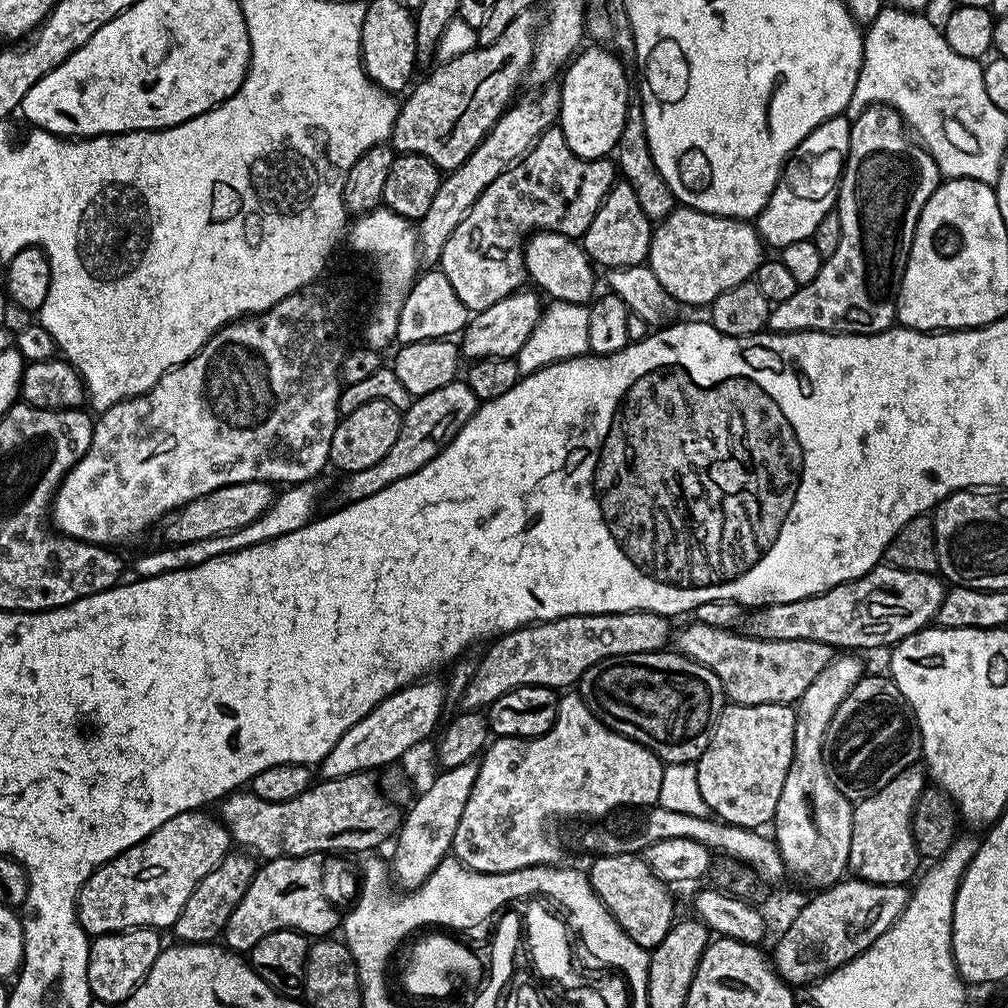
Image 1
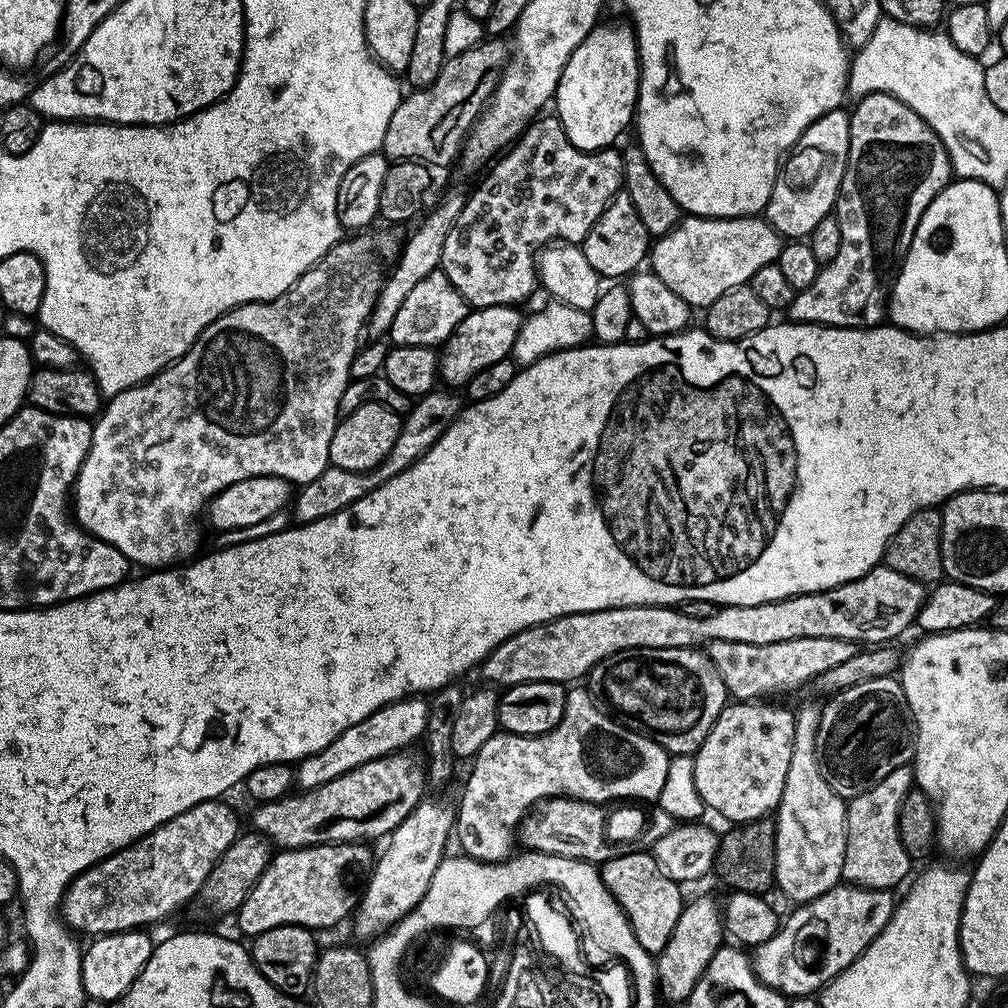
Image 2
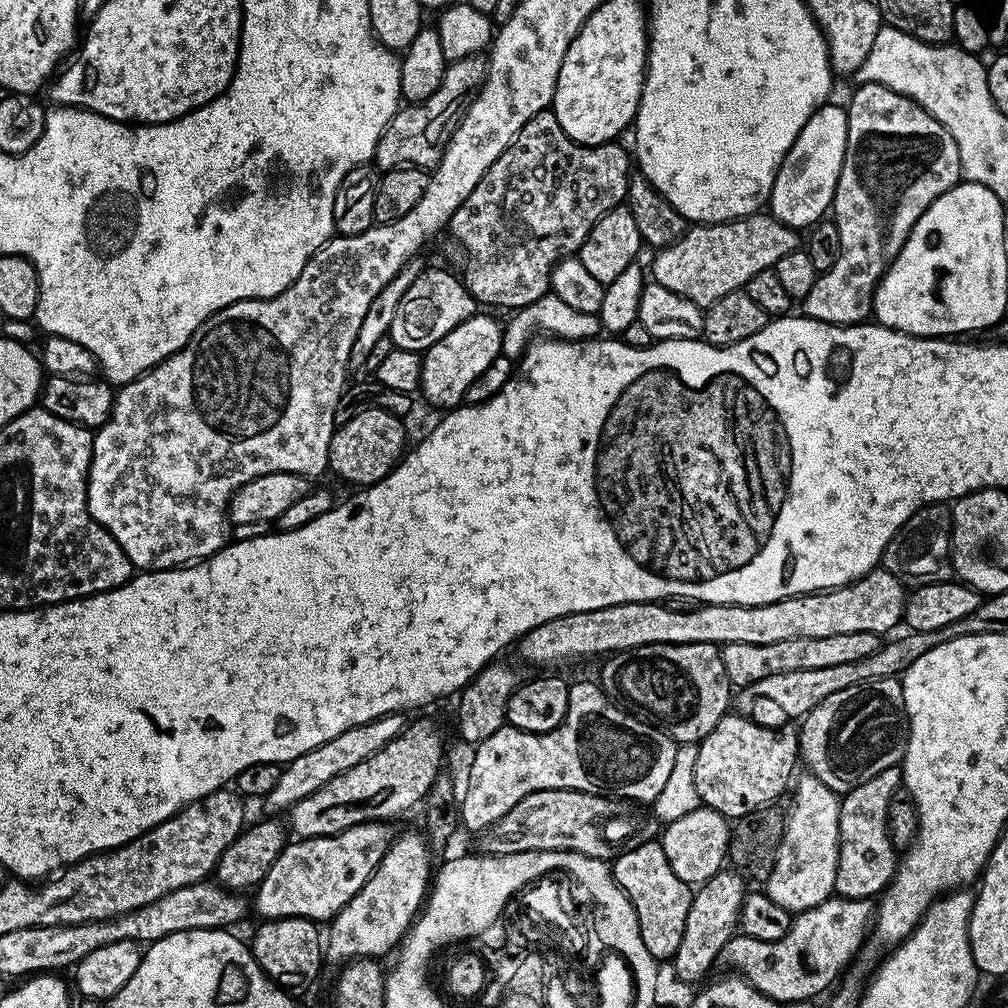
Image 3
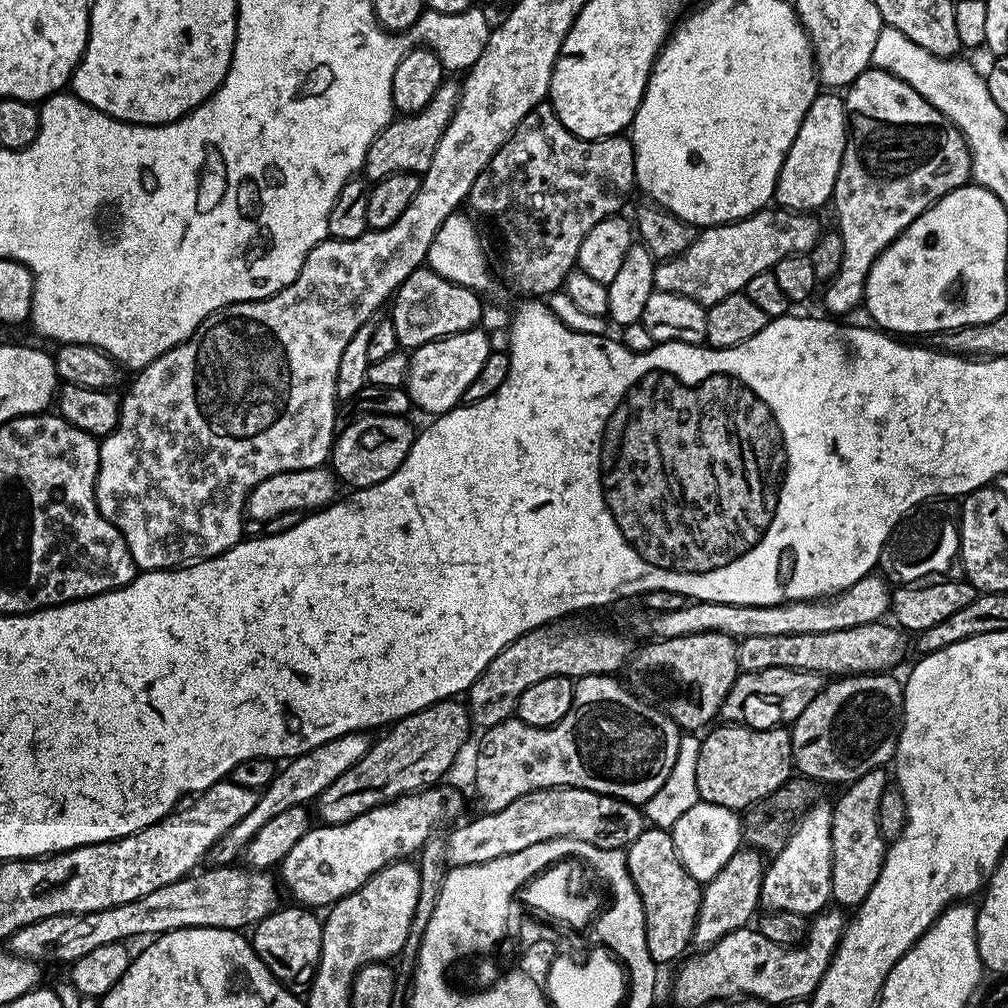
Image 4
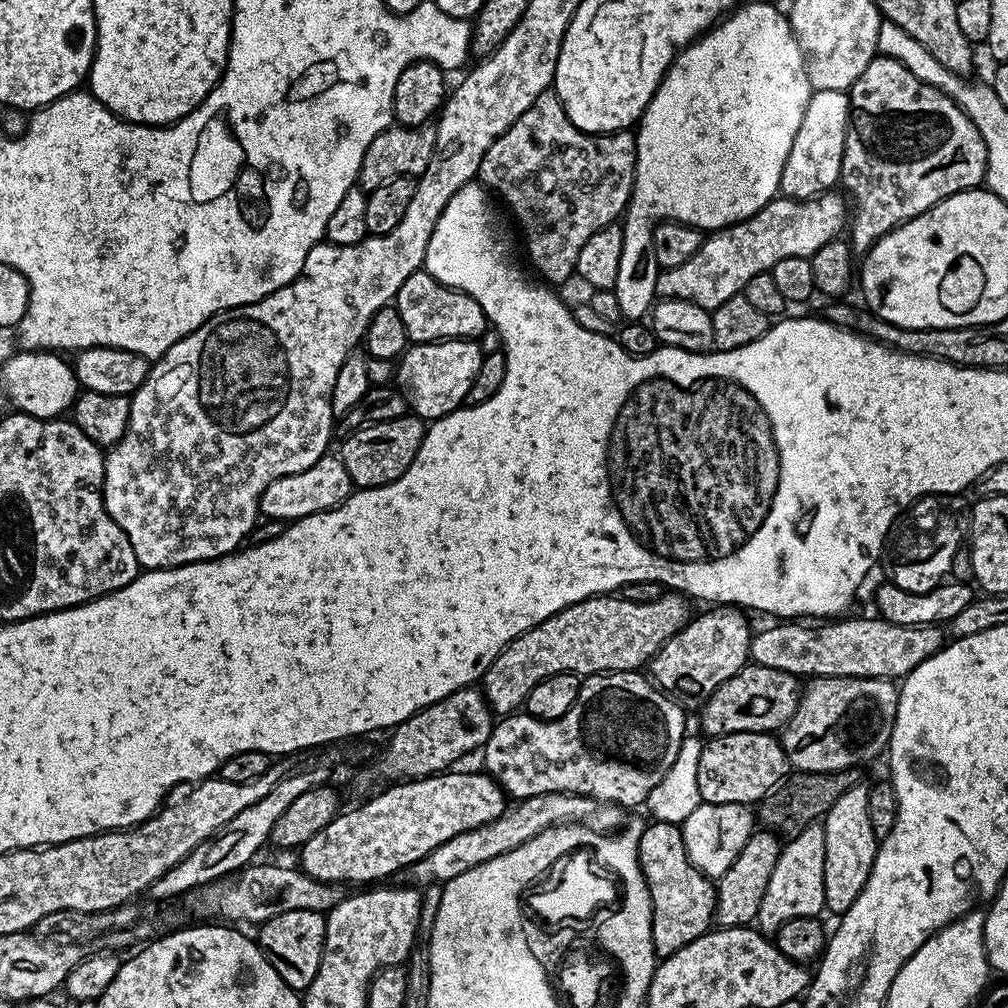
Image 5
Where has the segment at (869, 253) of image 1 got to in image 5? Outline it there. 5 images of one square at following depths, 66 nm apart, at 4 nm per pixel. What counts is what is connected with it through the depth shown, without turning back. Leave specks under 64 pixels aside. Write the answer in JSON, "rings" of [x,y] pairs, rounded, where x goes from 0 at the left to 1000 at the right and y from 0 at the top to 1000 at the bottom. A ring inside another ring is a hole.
{"rings":[[[869,55],[863,62],[863,65],[859,65],[859,69],[855,69],[855,73],[851,73],[851,81],[847,81],[843,88],[843,118],[833,170],[833,183],[836,189],[843,195],[843,230],[845,226],[843,241],[846,251],[860,252],[868,244],[869,239],[874,238],[880,230],[884,230],[893,222],[898,222],[900,218],[907,217],[911,212],[923,208],[928,202],[946,192],[959,190],[961,187],[973,186],[977,182],[979,174],[980,158],[978,157],[978,143],[974,141],[974,135],[970,133],[970,129],[955,107],[945,101],[938,91],[915,81],[907,73],[903,73],[903,69],[899,69],[899,65],[895,65],[895,62],[882,56]]]}

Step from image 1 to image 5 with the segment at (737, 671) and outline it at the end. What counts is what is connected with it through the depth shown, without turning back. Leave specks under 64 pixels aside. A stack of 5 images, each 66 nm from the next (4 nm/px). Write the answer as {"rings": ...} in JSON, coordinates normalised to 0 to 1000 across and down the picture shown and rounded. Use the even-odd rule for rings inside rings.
{"rings":[[[853,611],[850,615],[837,614],[841,613],[814,618],[817,619],[814,623],[801,623],[798,617],[767,618],[770,619],[767,623],[758,623],[747,630],[742,646],[745,658],[783,667],[791,673],[834,671],[889,677],[902,671],[938,638],[938,628],[928,619],[895,621],[876,613],[864,615],[861,611]]]}

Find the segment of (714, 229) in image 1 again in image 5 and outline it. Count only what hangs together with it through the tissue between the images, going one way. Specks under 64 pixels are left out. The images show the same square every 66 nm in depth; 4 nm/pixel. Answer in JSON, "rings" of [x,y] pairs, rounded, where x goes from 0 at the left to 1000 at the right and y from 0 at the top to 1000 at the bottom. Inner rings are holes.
{"rings":[[[822,188],[815,191],[814,194],[809,194],[803,198],[767,196],[759,206],[752,208],[744,216],[733,218],[731,222],[723,222],[721,226],[707,229],[699,237],[692,252],[688,252],[688,256],[677,260],[677,264],[658,267],[651,276],[651,293],[660,298],[680,298],[703,308],[710,307],[716,304],[721,297],[735,293],[740,280],[744,280],[744,276],[748,276],[748,272],[765,270],[768,260],[776,260],[776,256],[788,256],[789,254],[804,256],[812,248],[815,248],[815,244],[819,244],[819,240],[830,237],[836,231],[833,230],[836,226],[838,229],[842,218],[842,199],[829,188]]]}

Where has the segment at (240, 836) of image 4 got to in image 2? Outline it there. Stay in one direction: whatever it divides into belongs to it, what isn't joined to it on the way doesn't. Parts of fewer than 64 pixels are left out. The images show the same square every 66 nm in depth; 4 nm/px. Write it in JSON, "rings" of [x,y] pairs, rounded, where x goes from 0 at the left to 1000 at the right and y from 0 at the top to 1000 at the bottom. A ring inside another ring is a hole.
{"rings":[[[393,694],[381,702],[377,702],[367,712],[359,712],[351,720],[347,720],[327,740],[323,740],[311,750],[305,750],[303,754],[293,759],[294,768],[293,781],[298,784],[314,782],[323,776],[331,776],[333,770],[343,768],[363,756],[371,755],[373,752],[387,750],[393,745],[403,742],[403,739],[415,735],[422,729],[425,714],[424,701],[405,702],[405,694]]]}

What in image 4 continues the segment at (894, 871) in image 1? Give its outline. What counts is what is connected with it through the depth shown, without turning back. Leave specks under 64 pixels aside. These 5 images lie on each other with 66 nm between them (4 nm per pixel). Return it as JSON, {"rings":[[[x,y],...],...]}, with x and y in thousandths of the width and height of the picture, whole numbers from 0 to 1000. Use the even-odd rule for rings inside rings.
{"rings":[[[880,761],[863,764],[863,768],[855,768],[846,778],[840,779],[837,786],[830,792],[829,798],[824,799],[825,818],[823,819],[823,839],[825,840],[825,858],[823,859],[823,883],[825,893],[834,902],[848,902],[867,883],[867,875],[871,875],[871,867],[877,858],[879,834],[871,823],[871,792],[883,780],[883,766]]]}

